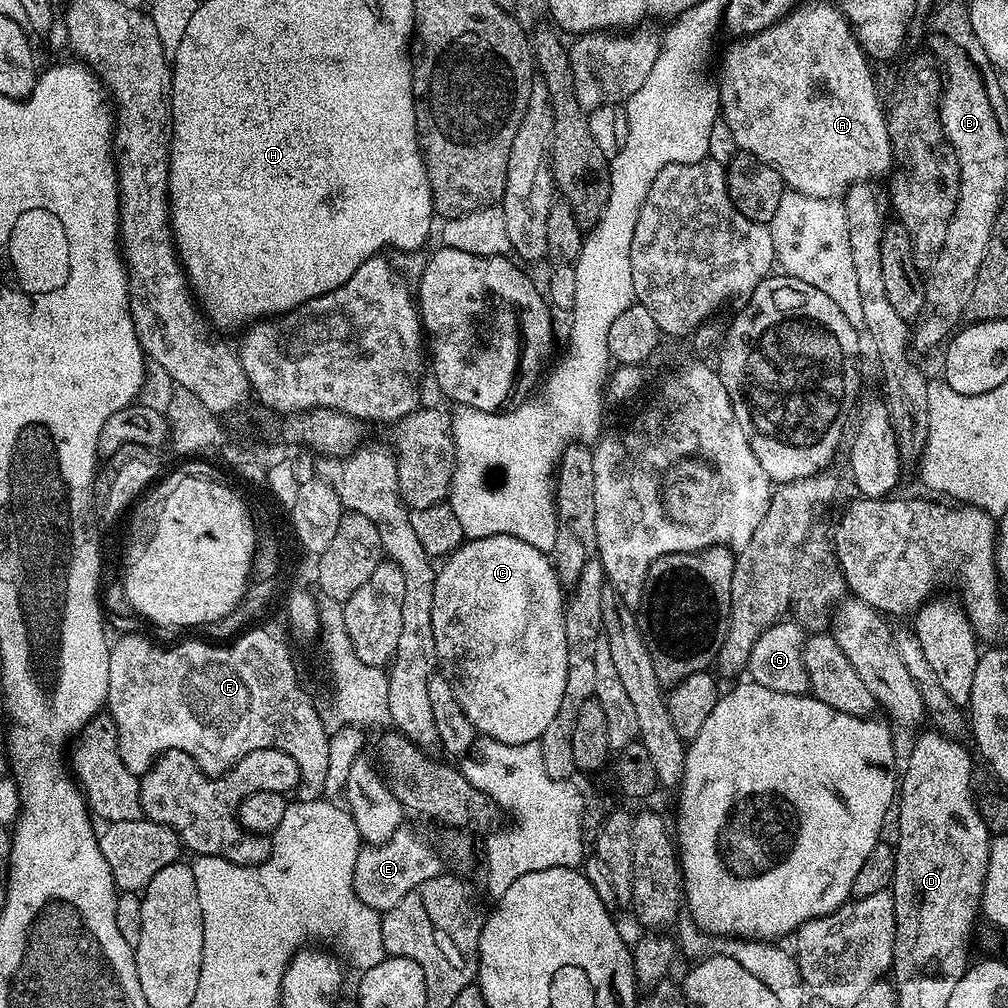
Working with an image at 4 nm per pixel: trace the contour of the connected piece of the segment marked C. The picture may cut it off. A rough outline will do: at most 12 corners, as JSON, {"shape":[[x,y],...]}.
{"shape":[[506,534],[439,565],[432,637],[481,737],[539,741],[566,592]]}

